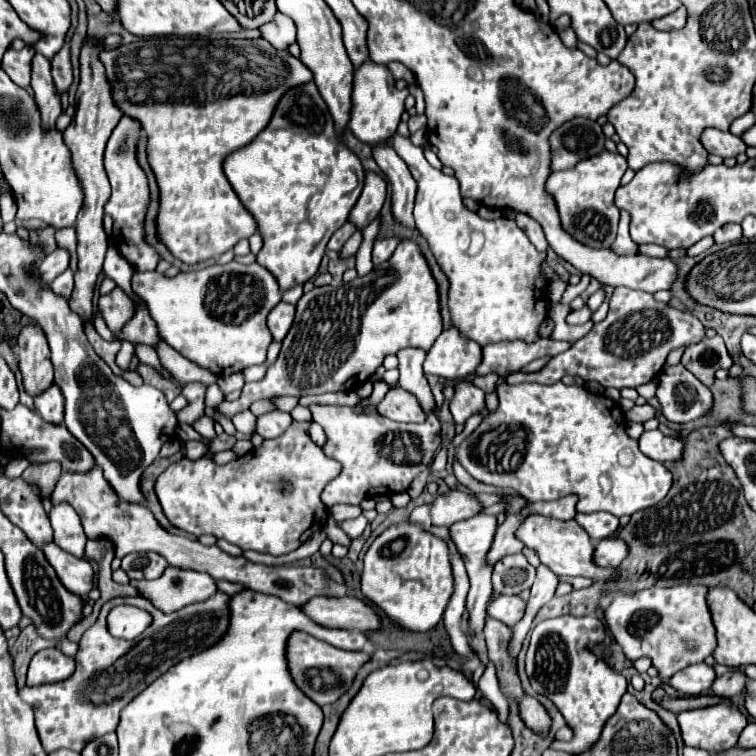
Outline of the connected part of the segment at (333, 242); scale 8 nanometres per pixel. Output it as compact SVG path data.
M345 222L345 224L331 236L331 240L329 240L329 244L327 244L327 250L341 250L343 244L351 238L353 232L355 232L355 226L349 224L349 222Z

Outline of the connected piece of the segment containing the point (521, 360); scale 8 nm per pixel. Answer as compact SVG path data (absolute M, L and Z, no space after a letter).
M541 338L533 344L525 342L499 342L499 344L487 344L483 346L483 362L477 368L477 374L489 374L495 372L501 378L507 378L507 374L521 372L529 362L556 352L556 356L566 351L571 346L566 341L549 340Z

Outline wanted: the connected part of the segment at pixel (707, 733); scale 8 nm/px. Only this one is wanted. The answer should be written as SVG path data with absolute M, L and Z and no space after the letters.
M731 704L681 712L677 714L677 722L683 744L703 748L707 752L725 752L737 746L737 738L747 726L745 714Z

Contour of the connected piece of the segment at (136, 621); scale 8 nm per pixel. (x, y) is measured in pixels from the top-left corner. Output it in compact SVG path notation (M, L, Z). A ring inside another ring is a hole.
M115 606L109 612L109 632L117 638L137 638L151 624L151 616L135 606Z

